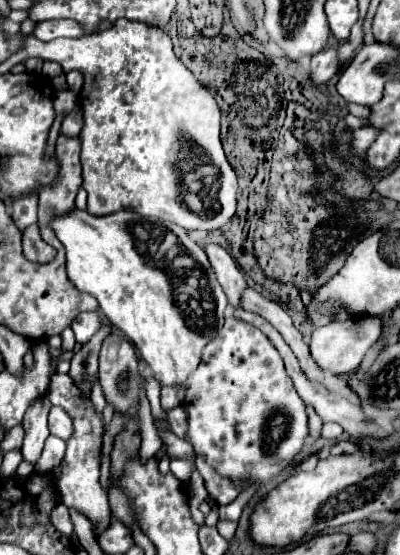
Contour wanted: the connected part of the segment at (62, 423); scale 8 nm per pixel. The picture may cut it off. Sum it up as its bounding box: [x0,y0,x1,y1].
[48,406,74,442]

